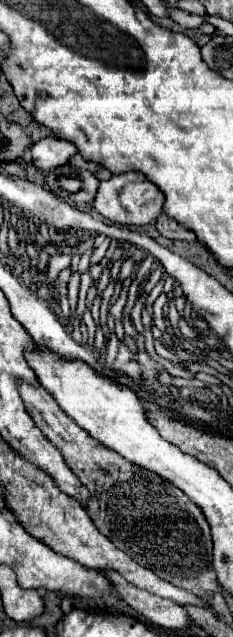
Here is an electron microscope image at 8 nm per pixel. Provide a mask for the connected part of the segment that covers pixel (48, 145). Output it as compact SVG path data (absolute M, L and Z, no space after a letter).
M46 137L32 145L32 163L40 171L50 171L68 163L72 155L76 155L76 145L58 137Z

